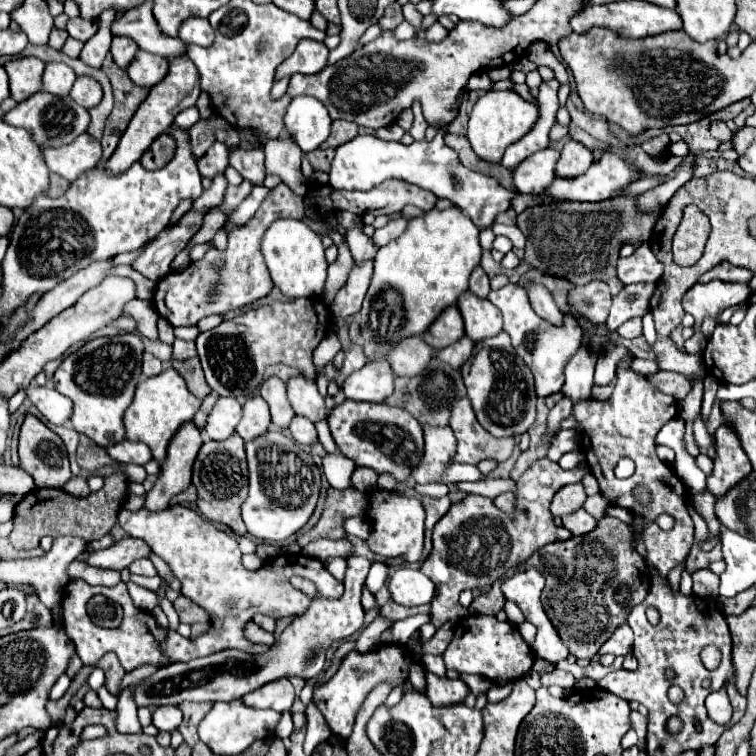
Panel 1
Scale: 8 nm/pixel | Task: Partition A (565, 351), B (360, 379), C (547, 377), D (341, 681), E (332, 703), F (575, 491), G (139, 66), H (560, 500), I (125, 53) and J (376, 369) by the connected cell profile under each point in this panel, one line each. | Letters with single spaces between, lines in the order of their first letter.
A C
B J
D E
F H
G
I

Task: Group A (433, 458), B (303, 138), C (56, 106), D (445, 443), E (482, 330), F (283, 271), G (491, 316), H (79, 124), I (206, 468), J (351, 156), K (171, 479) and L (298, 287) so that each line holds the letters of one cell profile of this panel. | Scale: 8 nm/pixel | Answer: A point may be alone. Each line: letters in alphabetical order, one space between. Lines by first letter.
A D
B
C H
E G
F L
I
J
K

